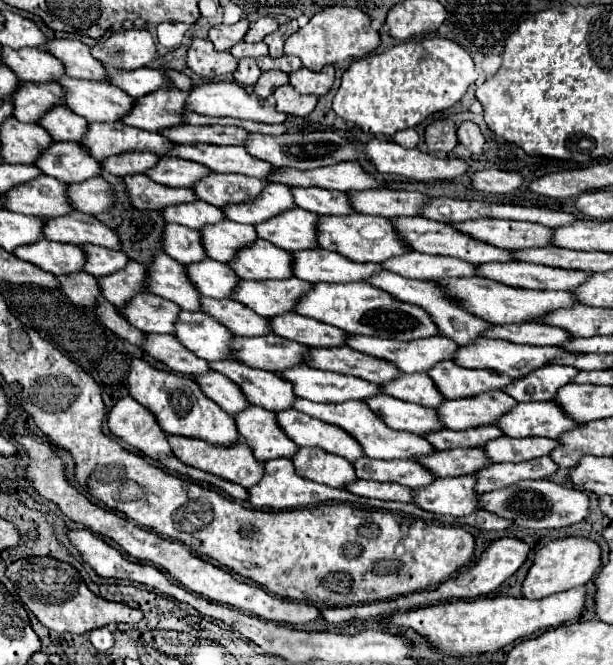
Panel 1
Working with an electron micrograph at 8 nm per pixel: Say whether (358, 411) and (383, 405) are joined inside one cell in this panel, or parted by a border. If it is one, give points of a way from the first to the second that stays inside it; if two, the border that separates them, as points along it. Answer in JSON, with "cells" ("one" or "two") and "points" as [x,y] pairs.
{"cells":"two","points":[[365,402],[374,411],[374,414],[379,415],[379,417],[389,427],[392,427],[397,431],[406,431],[415,435],[425,436]]}

